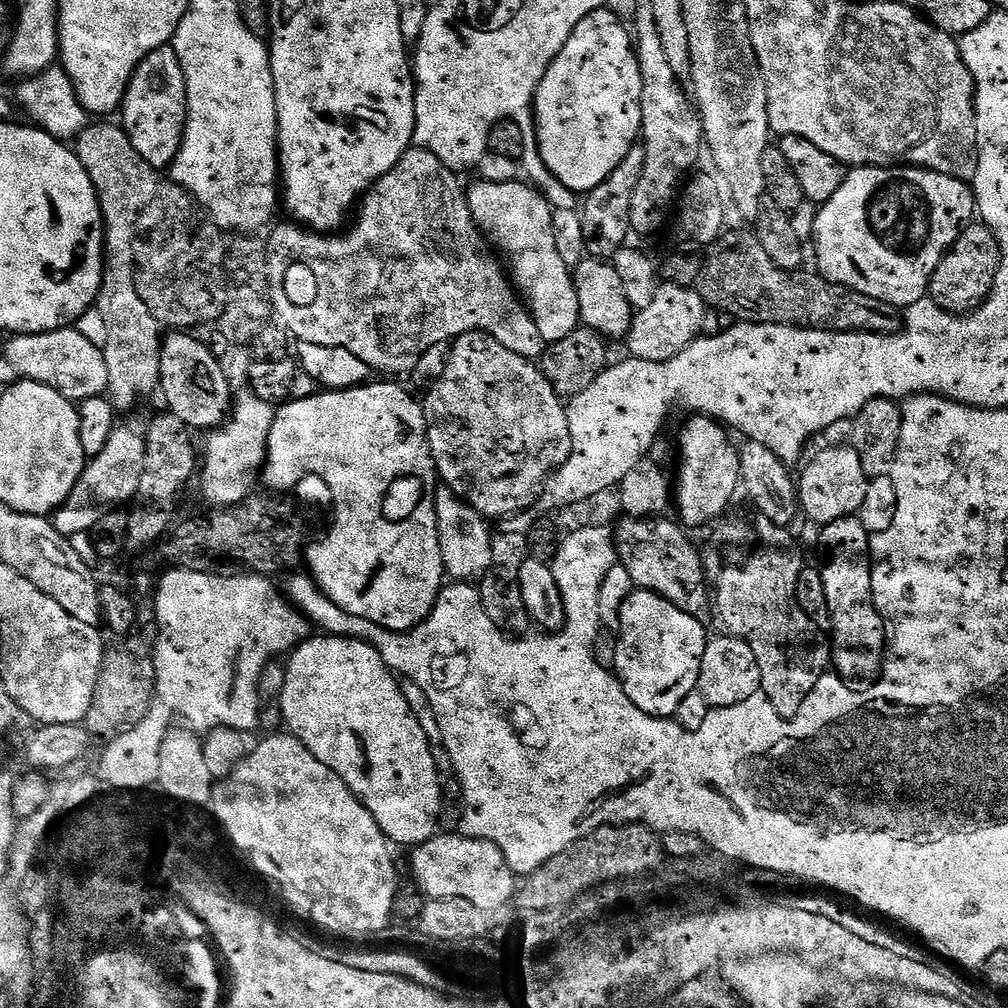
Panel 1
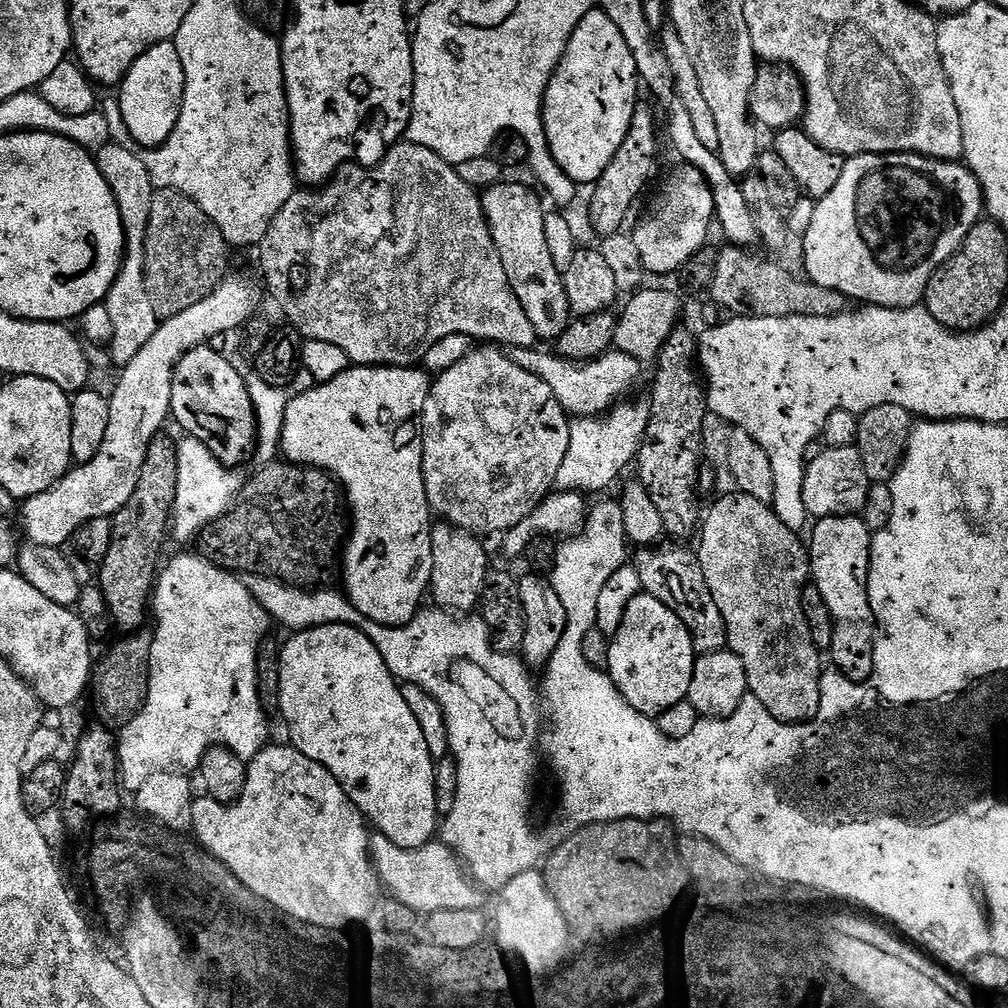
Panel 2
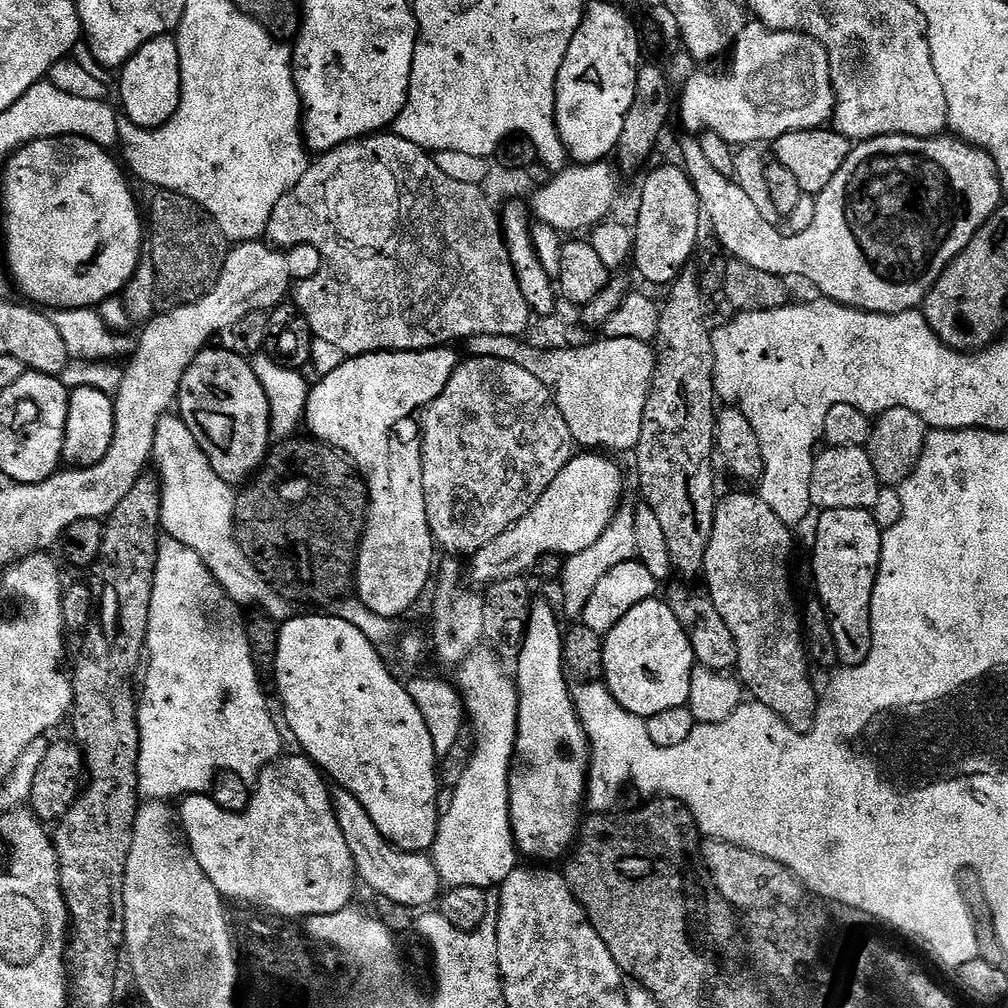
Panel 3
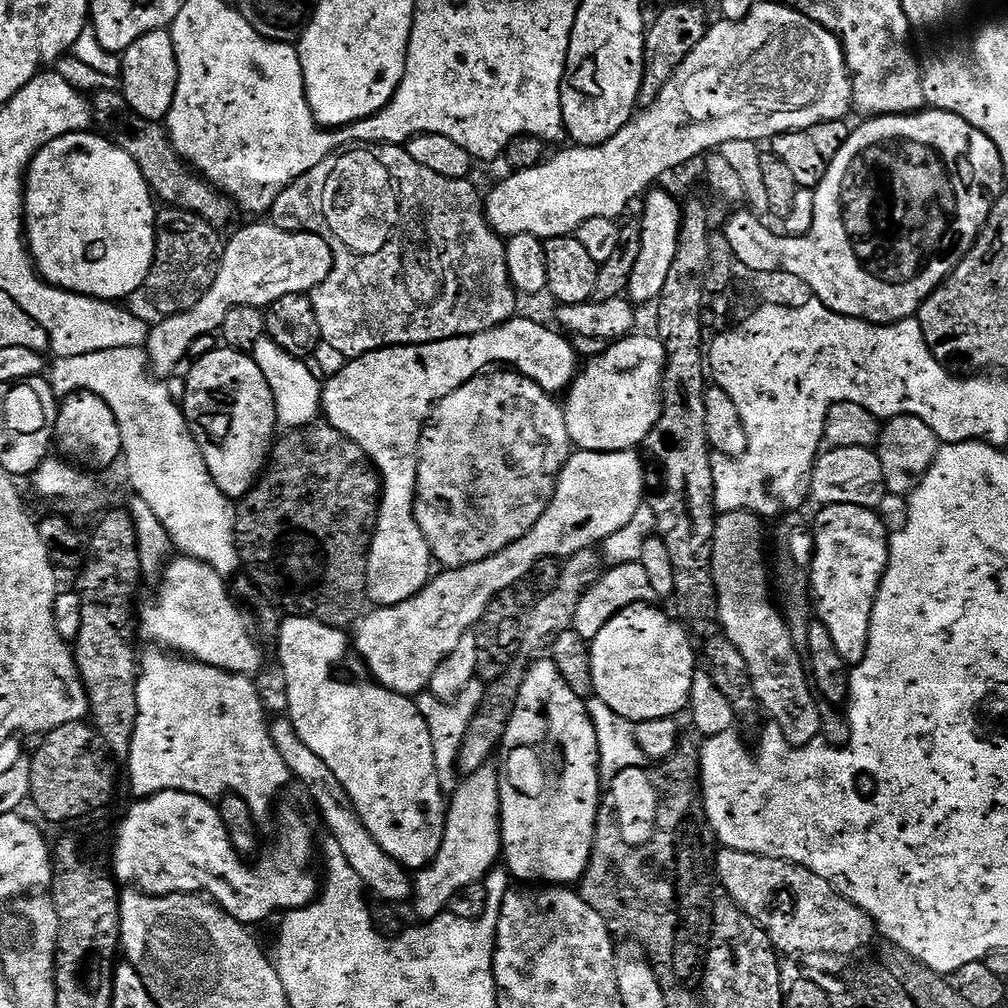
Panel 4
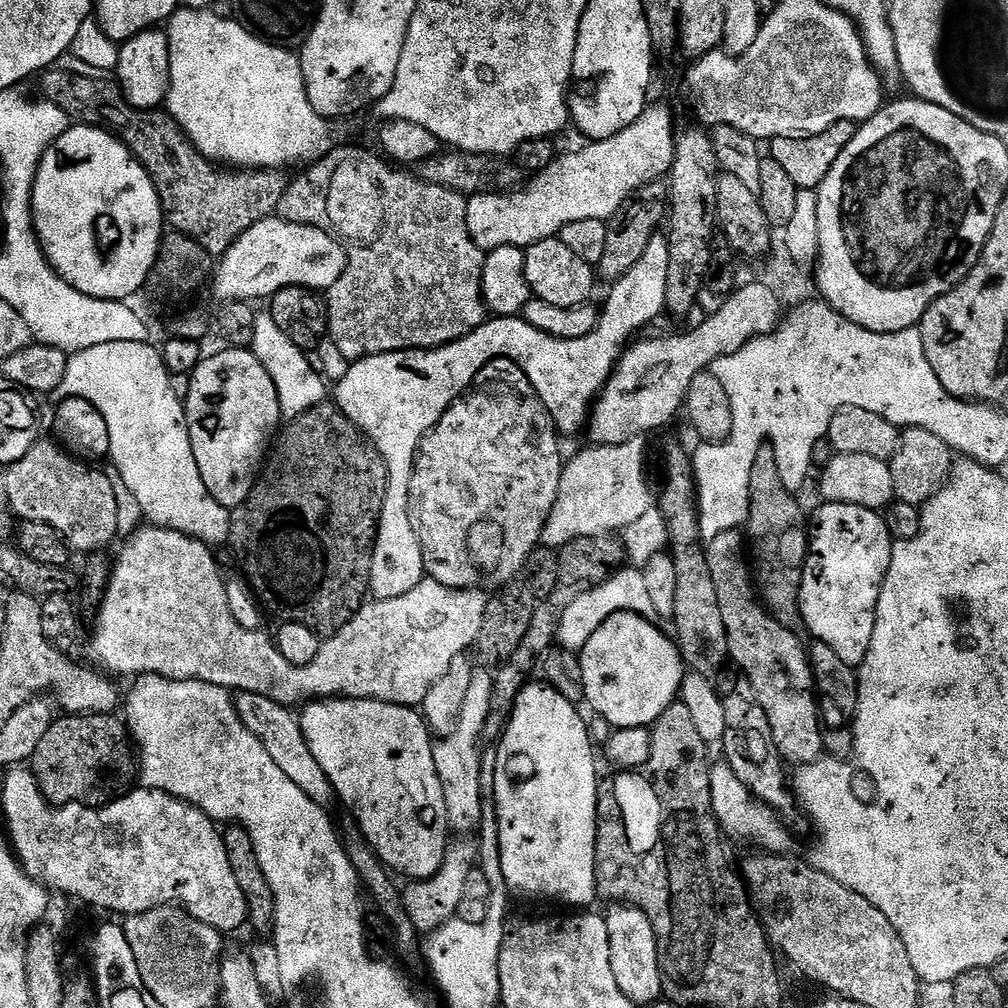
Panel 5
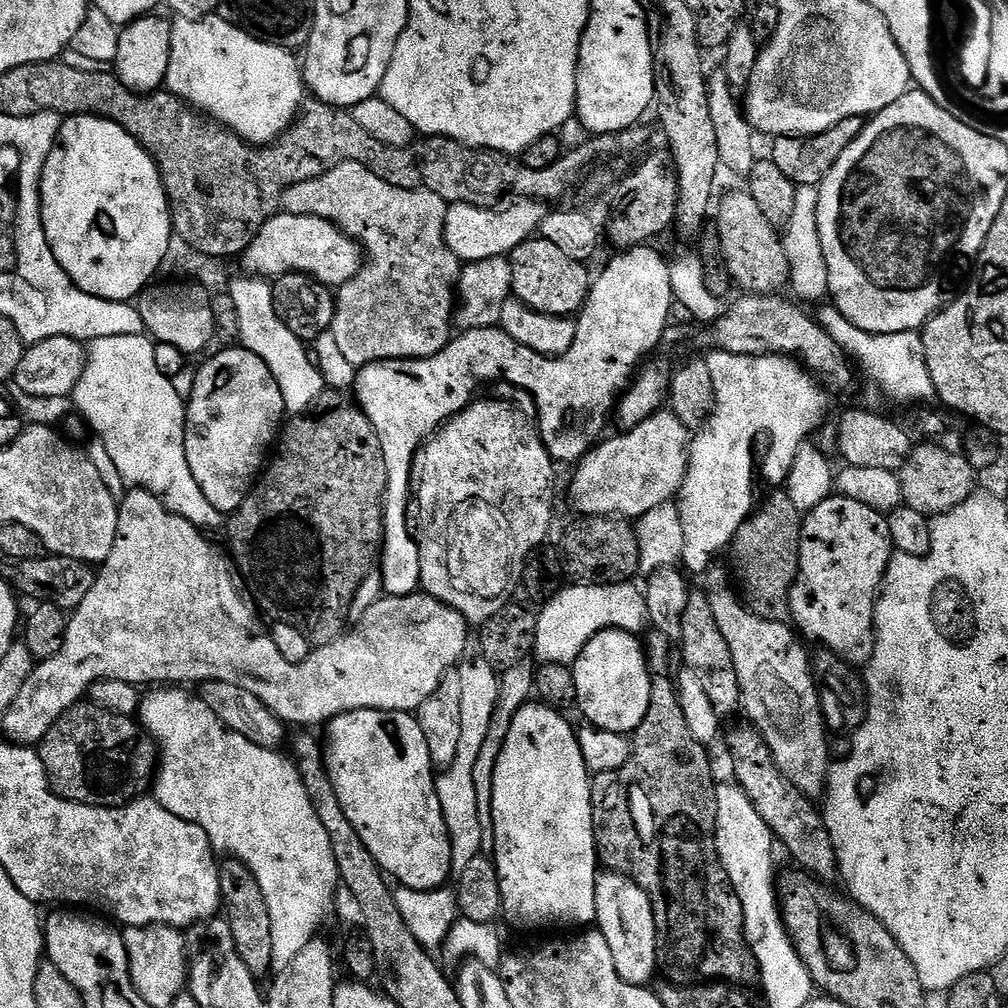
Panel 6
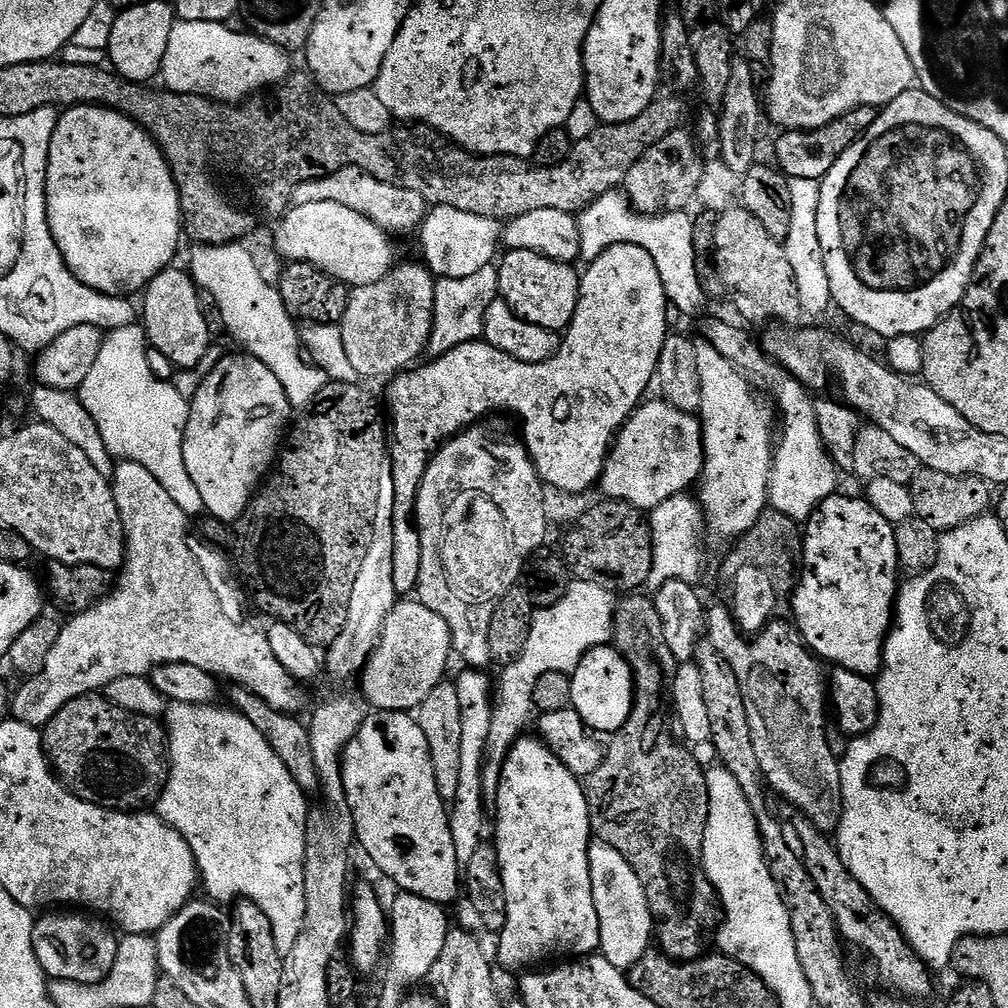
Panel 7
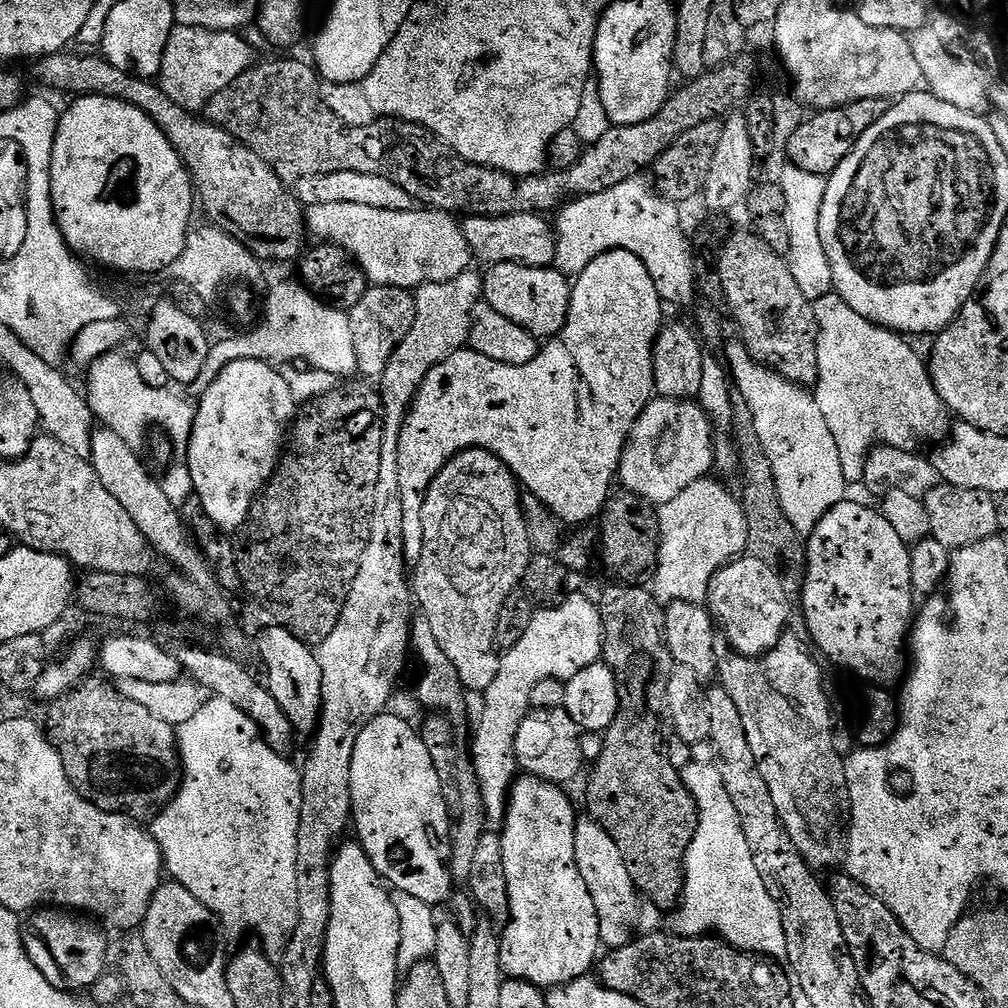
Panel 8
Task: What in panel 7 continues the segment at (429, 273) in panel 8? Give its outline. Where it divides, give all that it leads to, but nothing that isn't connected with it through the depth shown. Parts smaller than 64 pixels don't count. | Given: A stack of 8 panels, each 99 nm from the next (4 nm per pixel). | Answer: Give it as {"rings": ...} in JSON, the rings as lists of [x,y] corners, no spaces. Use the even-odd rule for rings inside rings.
{"rings":[[[306,202],[289,207],[279,217],[276,248],[288,262],[306,262],[347,284],[349,289],[370,286],[392,271],[398,263],[393,237],[370,218],[338,206],[338,202]],[[438,204],[424,217],[419,236],[423,263],[433,276],[450,280],[467,278],[497,259],[496,247],[499,249],[502,244],[502,224],[478,214],[466,214],[466,210],[454,210],[454,206]]]}

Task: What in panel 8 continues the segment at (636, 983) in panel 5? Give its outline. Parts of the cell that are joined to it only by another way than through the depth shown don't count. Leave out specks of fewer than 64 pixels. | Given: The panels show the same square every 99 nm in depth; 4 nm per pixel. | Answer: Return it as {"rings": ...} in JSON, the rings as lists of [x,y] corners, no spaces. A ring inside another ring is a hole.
{"rings":[[[591,818],[577,819],[574,830],[574,858],[578,866],[578,874],[582,874],[582,882],[590,890],[594,900],[596,913],[600,919],[600,942],[605,949],[621,948],[633,939],[632,915],[636,912],[638,893],[626,870],[626,862],[622,862],[622,853],[614,846],[614,838],[602,830],[602,826]]]}

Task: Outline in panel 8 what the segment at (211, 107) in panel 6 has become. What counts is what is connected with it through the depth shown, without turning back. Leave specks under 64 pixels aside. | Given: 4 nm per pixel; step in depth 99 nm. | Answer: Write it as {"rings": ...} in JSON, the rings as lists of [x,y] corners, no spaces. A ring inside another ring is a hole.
{"rings":[[[178,26],[166,42],[166,54],[162,58],[162,70],[158,77],[160,89],[183,108],[203,109],[218,90],[226,90],[238,74],[252,67],[252,48],[236,32],[211,32],[205,28]]]}

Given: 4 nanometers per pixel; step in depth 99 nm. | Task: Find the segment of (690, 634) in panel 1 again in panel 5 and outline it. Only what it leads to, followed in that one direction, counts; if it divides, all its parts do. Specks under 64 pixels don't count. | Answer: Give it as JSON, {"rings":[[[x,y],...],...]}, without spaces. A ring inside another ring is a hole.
{"rings":[[[619,612],[606,618],[606,622],[602,622],[602,626],[590,634],[590,642],[586,642],[584,649],[578,653],[587,707],[592,707],[595,715],[613,729],[648,728],[669,706],[677,703],[680,688],[684,684],[686,665],[677,641],[671,635],[668,637],[666,633],[659,632],[656,626],[653,621],[644,619],[636,612]]]}

